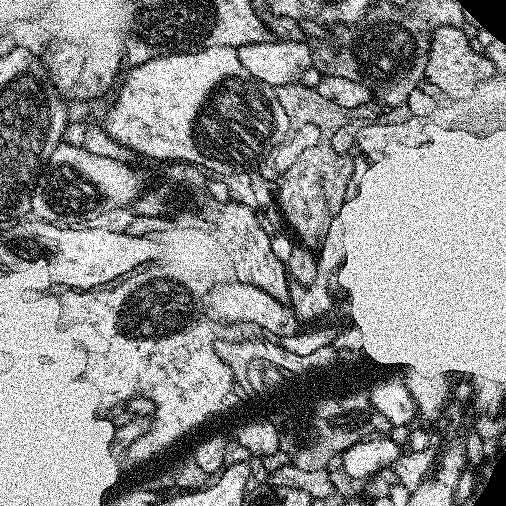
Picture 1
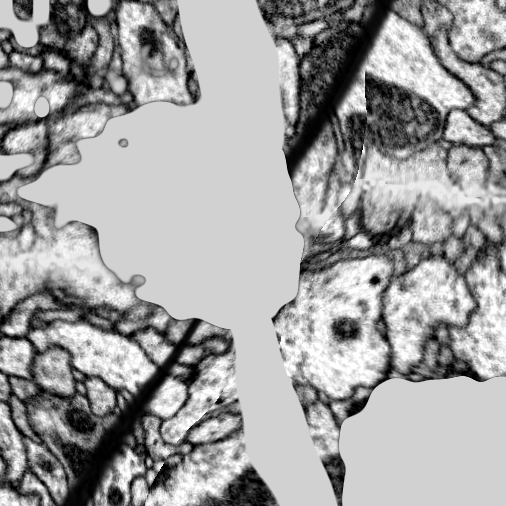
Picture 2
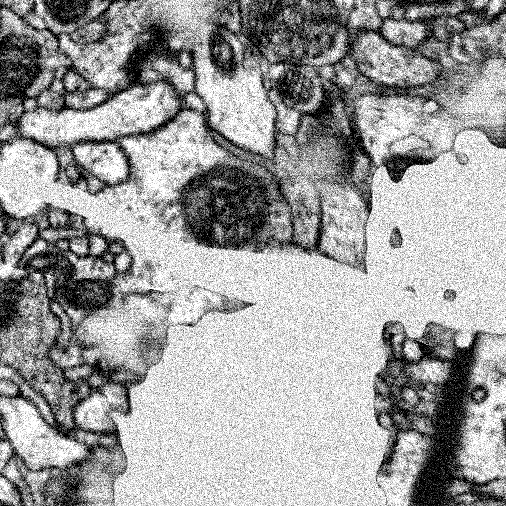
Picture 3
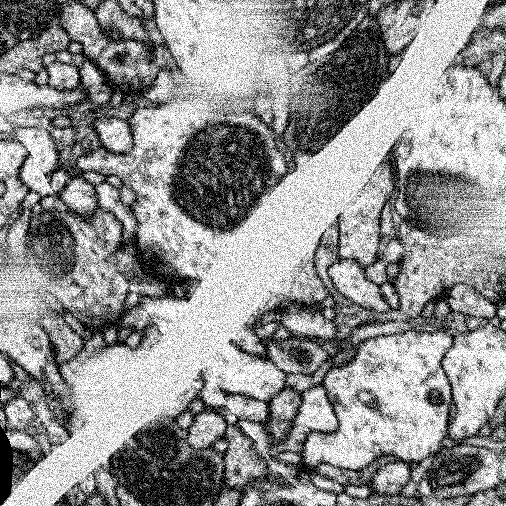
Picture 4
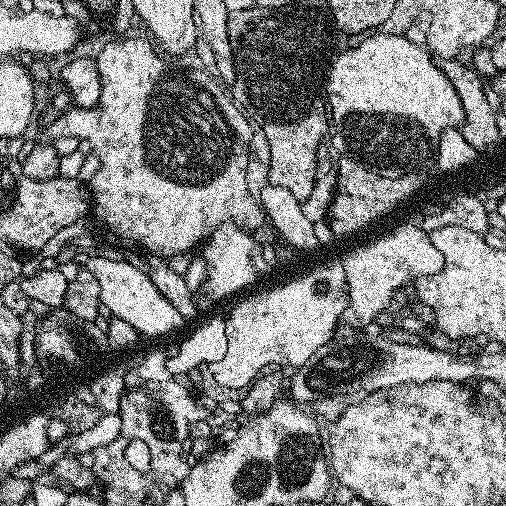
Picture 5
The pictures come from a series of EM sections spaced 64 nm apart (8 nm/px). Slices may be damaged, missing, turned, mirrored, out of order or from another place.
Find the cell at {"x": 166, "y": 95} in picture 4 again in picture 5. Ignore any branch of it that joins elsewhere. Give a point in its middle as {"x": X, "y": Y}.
{"x": 126, "y": 9}

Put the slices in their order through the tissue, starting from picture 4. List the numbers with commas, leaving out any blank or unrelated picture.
4, 5, 2, 3, 1

